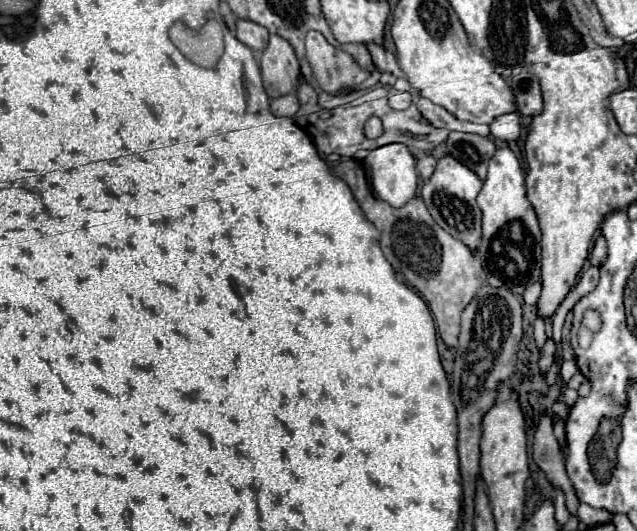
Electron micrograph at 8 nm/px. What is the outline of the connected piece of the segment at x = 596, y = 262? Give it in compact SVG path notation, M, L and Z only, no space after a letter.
M600 235L595 240L595 246L593 246L593 250L591 252L591 256L589 256L589 262L593 264L593 266L601 266L603 262L605 262L607 258L607 244L605 238Z

